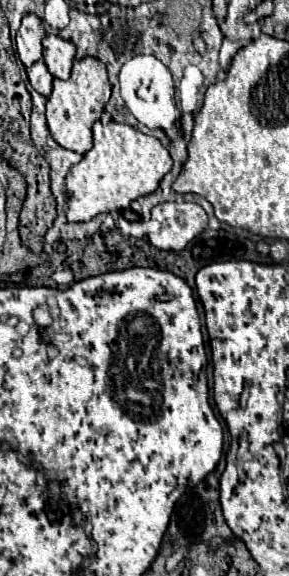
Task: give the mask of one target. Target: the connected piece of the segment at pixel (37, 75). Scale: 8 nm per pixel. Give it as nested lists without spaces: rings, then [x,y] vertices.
[[[37,61],[33,63],[33,67],[27,69],[27,77],[33,85],[33,89],[45,97],[51,95],[51,81],[53,81],[53,75],[47,71],[47,65],[43,61]]]

